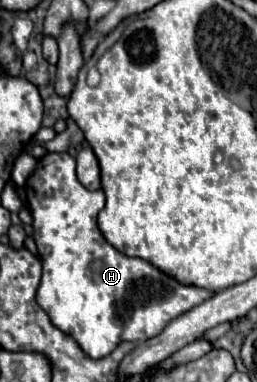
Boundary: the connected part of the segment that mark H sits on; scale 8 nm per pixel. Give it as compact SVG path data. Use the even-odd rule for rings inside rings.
M48 153L38 159L28 187L34 189L26 193L34 217L34 241L44 267L38 305L48 313L52 325L68 333L90 359L110 355L122 341L146 341L160 335L180 313L212 297L208 289L182 285L148 261L116 251L96 225L104 193L84 189L68 153Z

